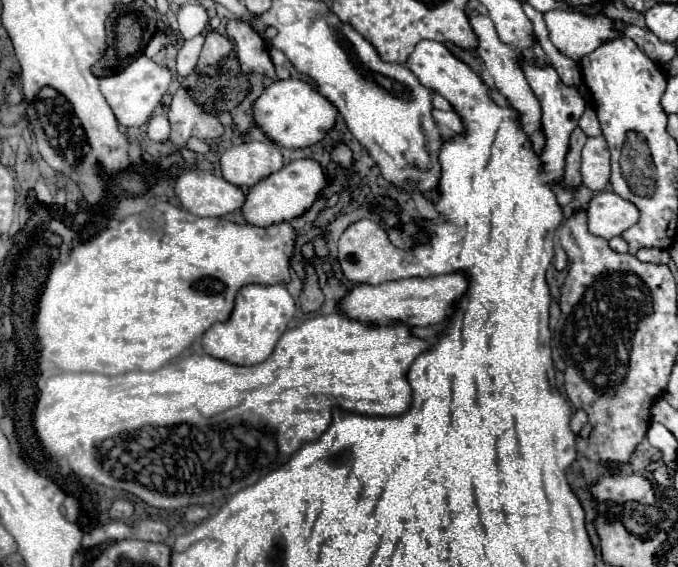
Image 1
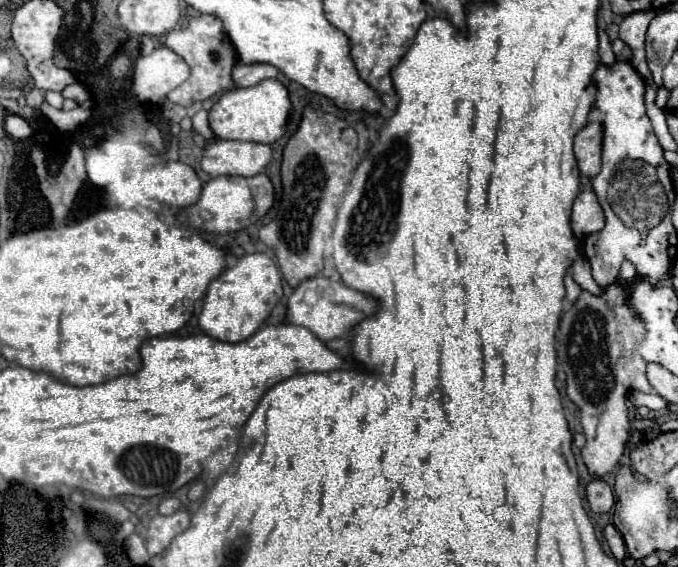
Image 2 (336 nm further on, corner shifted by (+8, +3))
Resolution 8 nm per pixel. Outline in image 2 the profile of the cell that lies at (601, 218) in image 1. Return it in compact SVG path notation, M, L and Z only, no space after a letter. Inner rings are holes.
M580 191L580 195L574 201L572 217L570 217L570 227L572 227L574 235L578 239L584 239L590 233L602 231L604 225L606 225L604 211L602 211L594 191Z

